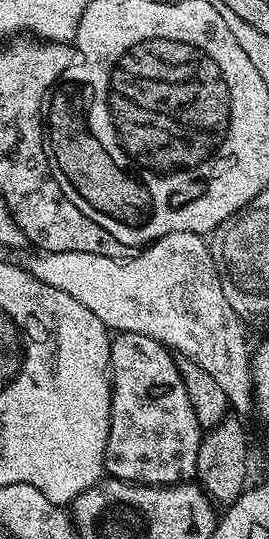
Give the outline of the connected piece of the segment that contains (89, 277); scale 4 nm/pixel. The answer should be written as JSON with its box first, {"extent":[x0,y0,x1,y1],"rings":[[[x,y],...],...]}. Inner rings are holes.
{"extent":[22,232,253,416],"rings":[[[170,232],[127,258],[98,256],[94,252],[58,252],[57,254],[32,252],[32,255],[30,255],[28,259],[23,259],[22,265],[24,269],[30,271],[42,284],[50,284],[50,288],[58,288],[62,292],[66,292],[66,296],[74,296],[74,300],[78,300],[78,304],[86,304],[86,308],[90,308],[90,312],[94,312],[94,316],[98,316],[98,320],[102,320],[102,324],[107,326],[109,331],[119,332],[121,334],[150,336],[168,347],[169,350],[177,352],[181,357],[191,359],[191,361],[198,364],[200,368],[206,368],[206,372],[210,372],[210,376],[214,376],[214,380],[218,380],[218,385],[222,387],[222,392],[226,392],[228,405],[237,415],[245,416],[244,414],[249,413],[251,415],[253,413],[252,360],[250,357],[248,338],[244,335],[245,323],[242,321],[240,315],[236,314],[230,308],[230,304],[226,300],[226,292],[222,292],[222,280],[218,280],[218,272],[212,259],[209,243],[205,241],[201,235],[191,234],[190,232]]]}

